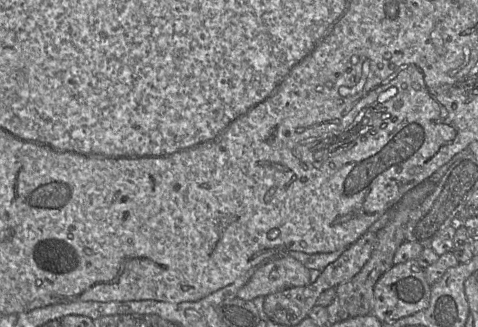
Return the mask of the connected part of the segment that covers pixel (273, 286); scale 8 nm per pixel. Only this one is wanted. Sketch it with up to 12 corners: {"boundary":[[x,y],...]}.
{"boundary":[[290,256],[253,271],[237,298],[253,300],[311,283],[310,270]]}

